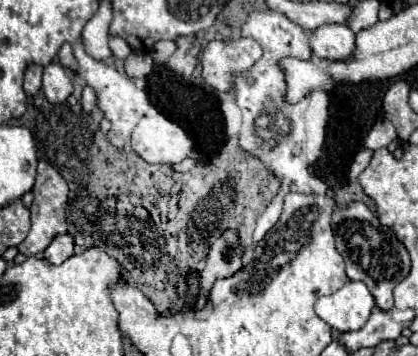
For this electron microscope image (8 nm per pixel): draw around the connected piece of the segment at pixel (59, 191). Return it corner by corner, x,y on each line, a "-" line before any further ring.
39,161
37,165
37,177
35,177
35,185
33,185
33,203
31,203
31,231
25,237
25,241
17,247
23,255
37,255
41,251
47,249
47,245
57,237
67,233
67,219
65,219
65,205
67,205
67,193
69,187
65,183
65,179
57,173
57,169
53,165
49,165
47,161

